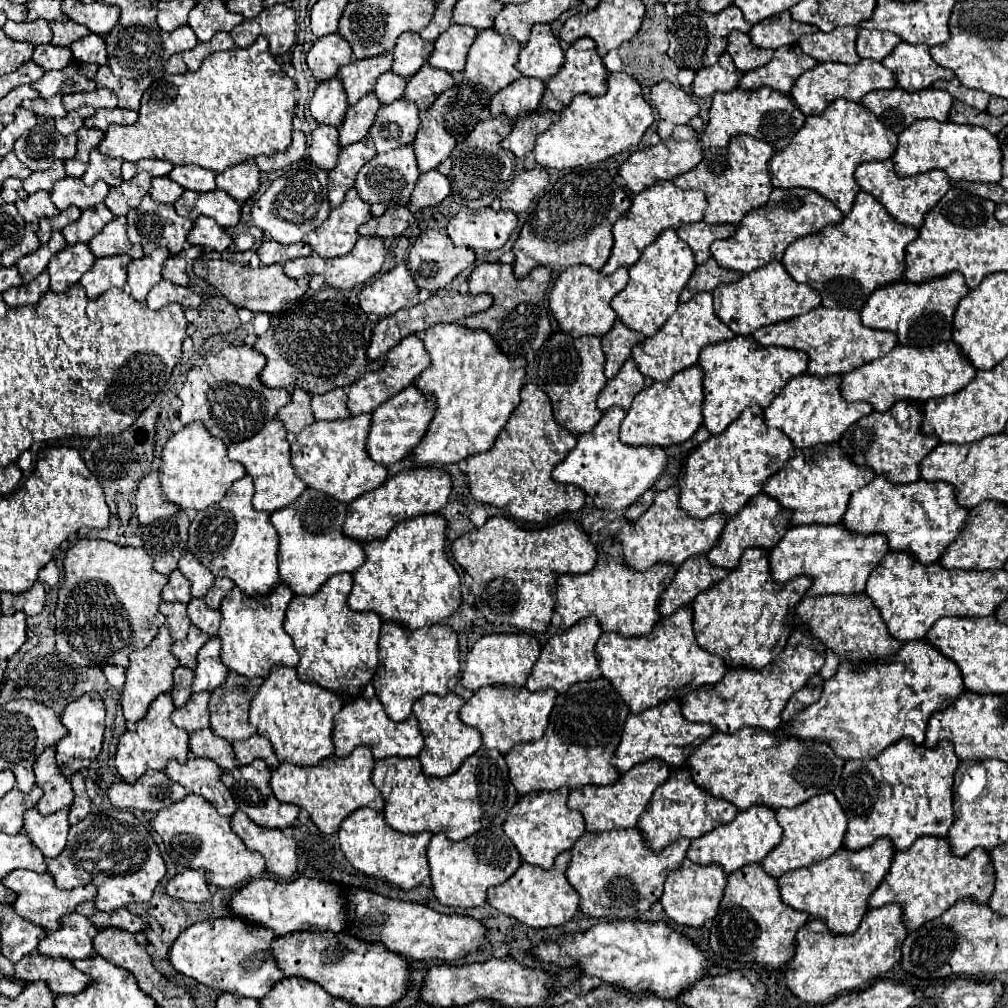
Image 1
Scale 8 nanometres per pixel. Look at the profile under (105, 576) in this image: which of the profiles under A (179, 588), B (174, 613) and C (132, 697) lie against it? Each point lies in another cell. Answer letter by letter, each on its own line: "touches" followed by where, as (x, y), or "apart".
A: touches (162, 589)
B: touches (161, 613)
C: touches (143, 646)

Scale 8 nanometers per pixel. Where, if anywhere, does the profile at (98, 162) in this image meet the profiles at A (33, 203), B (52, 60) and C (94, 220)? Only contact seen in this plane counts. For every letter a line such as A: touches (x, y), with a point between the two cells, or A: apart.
A: apart
B: apart
C: apart

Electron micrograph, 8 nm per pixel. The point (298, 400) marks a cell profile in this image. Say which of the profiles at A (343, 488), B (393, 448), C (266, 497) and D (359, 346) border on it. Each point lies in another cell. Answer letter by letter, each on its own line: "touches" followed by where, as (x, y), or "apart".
A: touches (302, 429)
B: apart
C: touches (283, 426)
D: touches (303, 389)

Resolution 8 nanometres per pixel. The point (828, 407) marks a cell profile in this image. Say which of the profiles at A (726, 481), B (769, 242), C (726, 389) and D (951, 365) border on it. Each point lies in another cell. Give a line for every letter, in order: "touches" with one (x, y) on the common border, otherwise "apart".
A: touches (779, 431)
B: apart
C: touches (782, 388)
D: touches (852, 401)

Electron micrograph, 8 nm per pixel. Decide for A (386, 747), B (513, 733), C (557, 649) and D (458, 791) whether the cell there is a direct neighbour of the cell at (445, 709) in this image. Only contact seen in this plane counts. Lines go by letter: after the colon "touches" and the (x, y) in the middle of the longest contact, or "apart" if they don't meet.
A: touches (420, 733)
B: touches (468, 725)
C: apart
D: touches (449, 774)

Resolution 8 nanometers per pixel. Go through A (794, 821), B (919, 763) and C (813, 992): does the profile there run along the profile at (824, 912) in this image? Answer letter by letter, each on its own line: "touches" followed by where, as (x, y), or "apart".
A: touches (809, 864)
B: touches (871, 844)
C: touches (839, 935)

